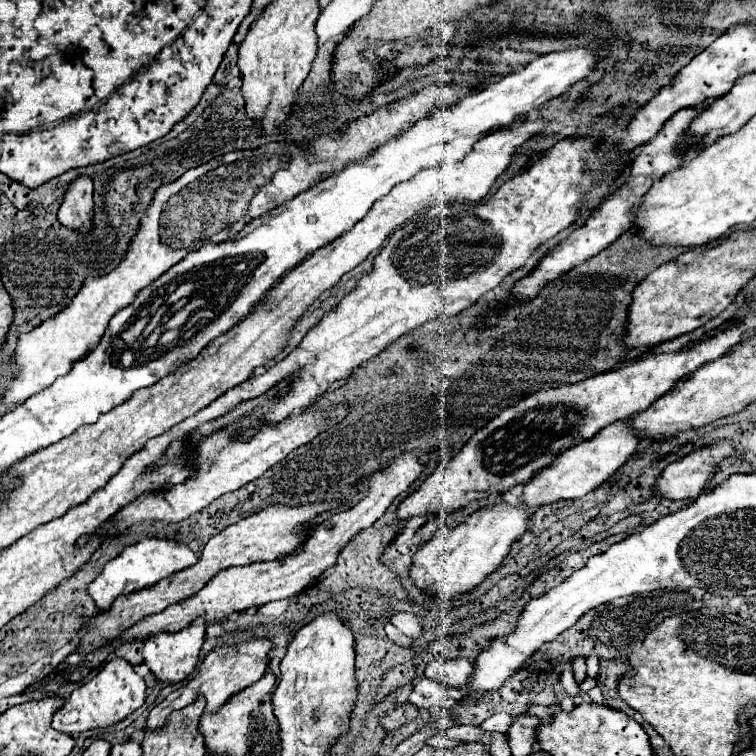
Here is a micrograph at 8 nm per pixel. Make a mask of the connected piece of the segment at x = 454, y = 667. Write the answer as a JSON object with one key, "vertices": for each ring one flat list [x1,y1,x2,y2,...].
{"vertices":[[450,659,444,661,442,665,442,675,440,675,440,683,444,683,444,687,458,687,462,689,468,675,470,675,470,663,466,659]]}

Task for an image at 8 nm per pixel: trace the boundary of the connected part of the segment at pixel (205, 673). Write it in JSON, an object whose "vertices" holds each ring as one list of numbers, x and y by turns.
{"vertices":[[254,637,250,641,242,641,242,643,234,643,234,645,220,645,220,647,212,649,204,657,204,661,200,663,198,673,194,675,194,679,186,681,182,687,178,687,176,691,172,691,160,705,154,705,150,709,144,729,156,729,156,727,160,727,174,709,186,707,200,693,206,697,206,709,208,711,216,711,234,693,238,693,240,689,252,685,254,681,258,681,266,673,266,669,268,669,268,653,270,651,272,651,272,639,268,639,268,637]]}

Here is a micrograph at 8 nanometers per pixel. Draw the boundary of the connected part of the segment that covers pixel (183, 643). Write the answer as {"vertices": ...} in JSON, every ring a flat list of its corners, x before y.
{"vertices":[[196,619,196,621,192,621,192,625,188,625,180,631,174,631,174,633,160,631,160,633,144,639,142,655,144,655,144,661,150,667,150,671,156,675,156,679,170,681,170,683,184,681,194,671,194,667,198,663,198,653,200,653,200,647,204,643,204,631,206,631,206,621]]}

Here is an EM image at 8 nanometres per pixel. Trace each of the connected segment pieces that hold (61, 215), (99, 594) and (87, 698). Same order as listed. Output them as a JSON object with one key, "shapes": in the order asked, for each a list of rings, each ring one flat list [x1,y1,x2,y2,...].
{"shapes":[[[80,175,66,189,64,201,58,209,58,219,62,225,70,229,88,231,92,227,90,211,92,211,92,179,88,175]],[[148,537,136,545,126,547,118,557,108,561,106,567,102,569,102,573,98,575,98,579,92,581,92,585,88,587,88,593,96,601,98,611,106,611,118,595,128,595,128,593,134,593,138,589,150,587,150,585,158,583,160,579,164,579,176,571,192,567,196,561,198,561,198,557,190,551,190,547,186,547,178,541]],[[118,657,118,659,108,661,94,679,90,679,88,683,82,683,80,687,72,691,64,707,60,707,54,713,52,727,68,735,82,733,94,727,108,727,128,717,132,711,136,711,144,703,144,699,146,699,144,679,134,671,134,667,126,659]]]}

